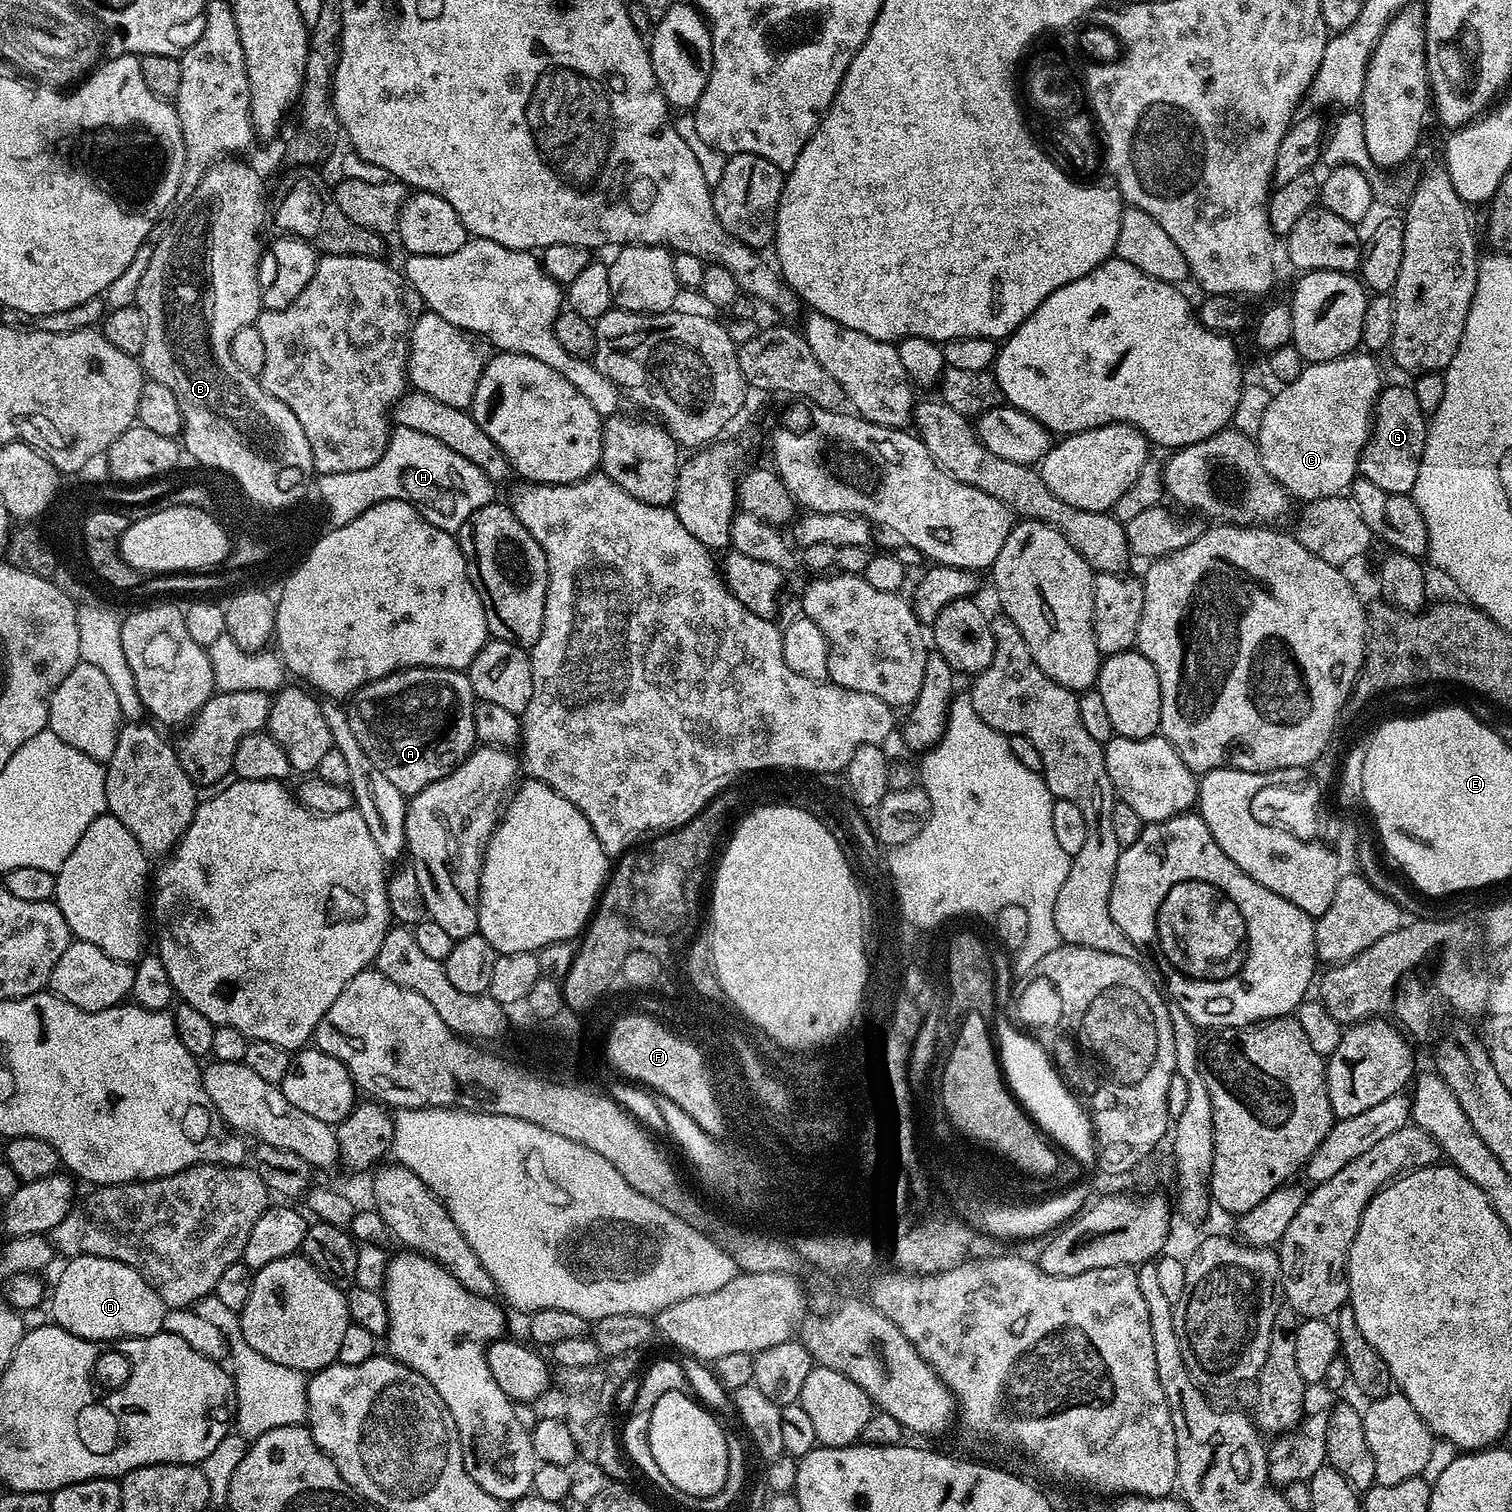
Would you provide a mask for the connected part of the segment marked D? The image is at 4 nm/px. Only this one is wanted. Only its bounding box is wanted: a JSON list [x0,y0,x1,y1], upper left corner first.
[50,1254,166,1340]

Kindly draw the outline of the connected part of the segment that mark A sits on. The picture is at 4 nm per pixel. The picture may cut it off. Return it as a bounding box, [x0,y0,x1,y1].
[350,668,478,798]

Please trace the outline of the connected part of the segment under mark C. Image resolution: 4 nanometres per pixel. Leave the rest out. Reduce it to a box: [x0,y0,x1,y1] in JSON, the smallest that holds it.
[1254,354,1382,502]

